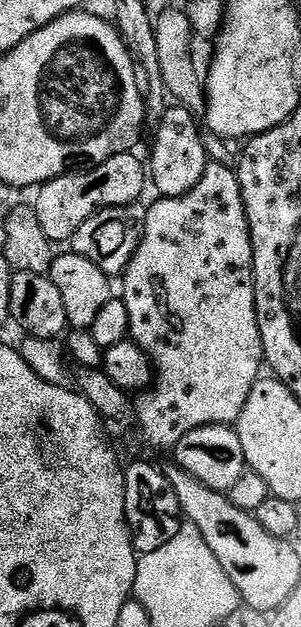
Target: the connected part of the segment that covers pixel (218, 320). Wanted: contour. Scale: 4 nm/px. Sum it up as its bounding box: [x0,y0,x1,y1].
[120,161,264,450]

